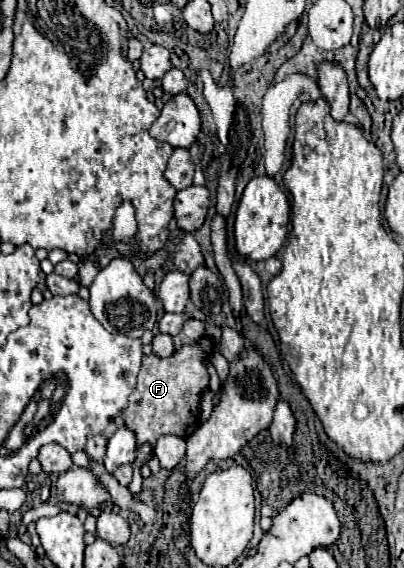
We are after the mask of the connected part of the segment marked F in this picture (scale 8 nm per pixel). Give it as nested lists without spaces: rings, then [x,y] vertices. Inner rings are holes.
[[[202,337],[196,345],[184,345],[174,355],[162,359],[158,355],[146,355],[138,373],[138,385],[130,395],[128,407],[122,413],[126,427],[136,431],[138,445],[150,441],[156,445],[160,435],[188,437],[200,423],[200,393],[208,387],[206,359],[212,355],[212,341]]]

